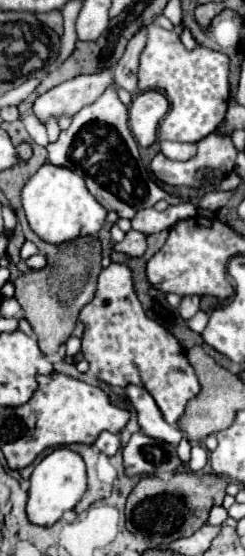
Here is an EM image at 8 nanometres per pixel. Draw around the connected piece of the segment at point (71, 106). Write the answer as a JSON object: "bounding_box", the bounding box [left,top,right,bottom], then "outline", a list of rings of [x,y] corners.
{"bounding_box":[33,69,111,121],"outline":[[[101,69],[101,73],[73,77],[41,95],[33,105],[33,113],[41,121],[47,121],[47,117],[75,115],[79,109],[95,103],[97,97],[101,97],[101,93],[111,85],[111,69]]]}

